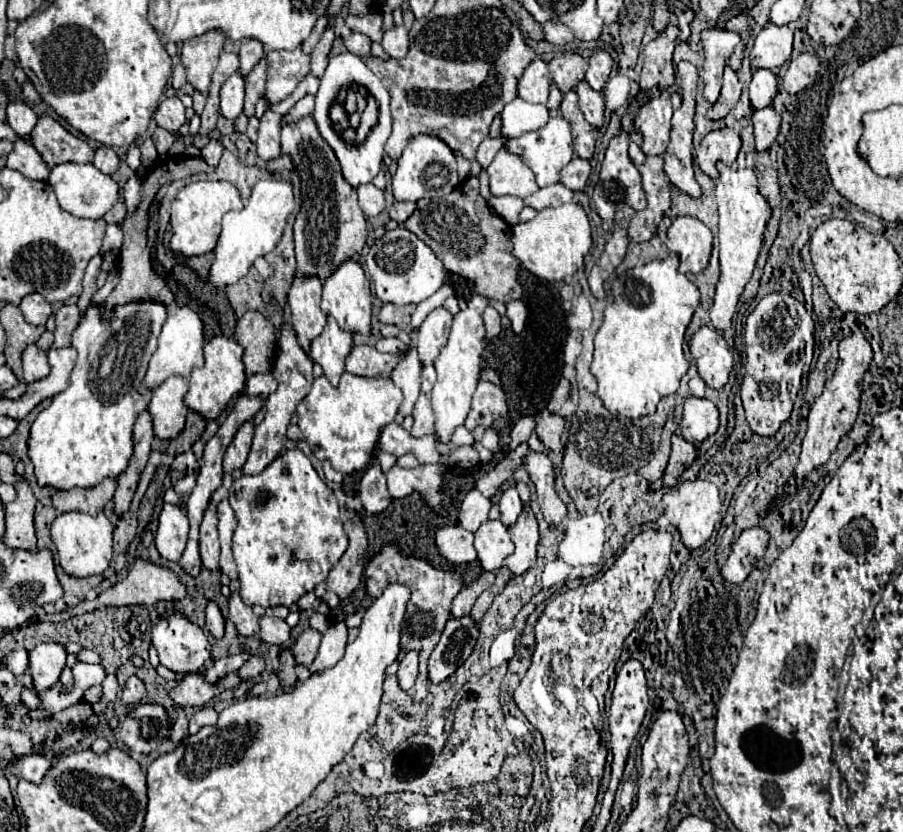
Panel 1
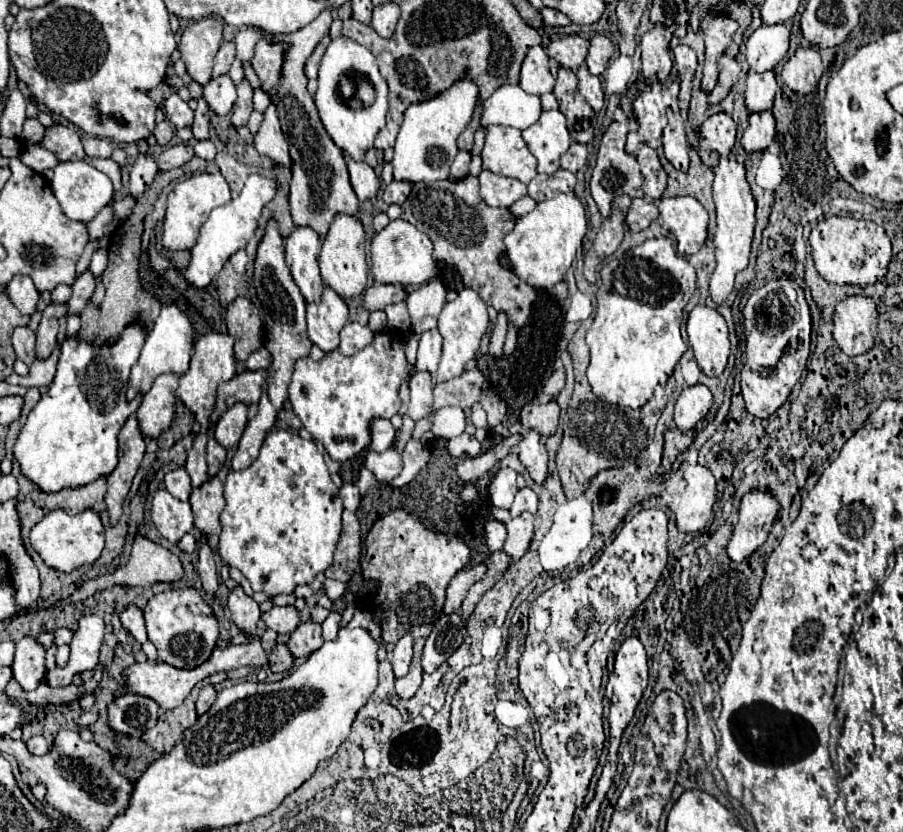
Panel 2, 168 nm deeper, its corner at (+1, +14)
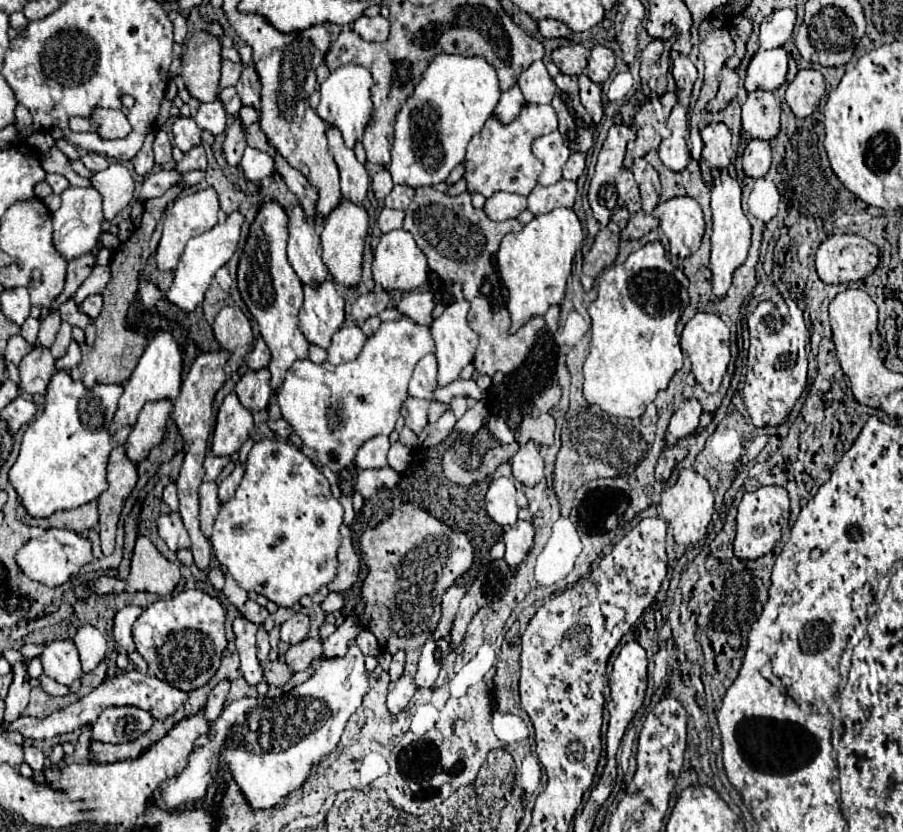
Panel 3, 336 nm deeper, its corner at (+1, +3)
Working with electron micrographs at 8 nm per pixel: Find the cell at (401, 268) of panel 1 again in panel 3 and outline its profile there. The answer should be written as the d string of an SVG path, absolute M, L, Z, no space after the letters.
M396 229L390 233L384 233L380 237L378 247L374 249L374 261L372 261L372 277L374 283L380 285L386 291L414 291L418 287L422 287L428 281L428 261L426 255L418 249L414 237L404 231L404 229Z

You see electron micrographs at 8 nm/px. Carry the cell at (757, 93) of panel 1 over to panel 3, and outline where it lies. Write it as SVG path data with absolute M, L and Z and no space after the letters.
M752 91L742 105L742 127L750 139L772 139L780 127L780 101L772 91Z

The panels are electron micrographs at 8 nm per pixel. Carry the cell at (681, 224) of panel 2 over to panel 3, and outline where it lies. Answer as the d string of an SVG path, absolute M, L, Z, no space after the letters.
M674 197L662 201L654 209L654 217L660 219L660 229L670 241L672 259L686 259L698 251L706 223L696 199Z

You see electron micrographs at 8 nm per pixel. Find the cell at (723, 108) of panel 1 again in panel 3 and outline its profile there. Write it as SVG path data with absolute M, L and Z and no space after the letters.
M724 66L722 68L722 75L720 75L720 91L718 95L712 99L707 105L707 111L710 113L716 113L716 111L722 111L734 97L736 97L738 91L738 74L732 69Z

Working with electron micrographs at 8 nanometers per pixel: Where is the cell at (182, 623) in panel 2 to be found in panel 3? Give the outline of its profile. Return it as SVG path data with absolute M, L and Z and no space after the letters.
M184 589L148 605L132 627L136 651L146 659L148 669L162 681L182 691L202 687L218 671L226 649L226 611L218 599L198 589Z

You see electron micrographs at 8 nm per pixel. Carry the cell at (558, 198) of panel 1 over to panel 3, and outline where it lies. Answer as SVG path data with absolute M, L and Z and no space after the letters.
M560 179L550 187L536 185L528 195L528 209L534 215L544 215L556 207L572 207L574 199L576 199L576 183Z

